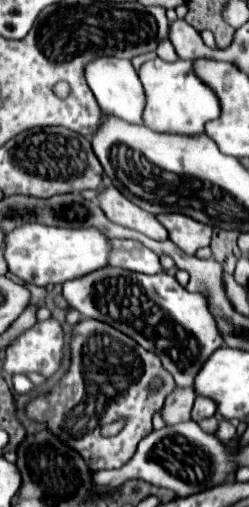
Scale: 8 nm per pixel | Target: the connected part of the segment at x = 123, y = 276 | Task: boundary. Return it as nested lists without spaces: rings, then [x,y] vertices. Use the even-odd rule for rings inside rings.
[[[104,266],[88,276],[68,280],[64,284],[64,298],[82,316],[110,324],[140,342],[146,350],[158,354],[180,388],[192,386],[202,364],[222,346],[216,320],[212,320],[212,314],[208,312],[208,300],[188,292],[166,272],[146,276],[124,268]]]

